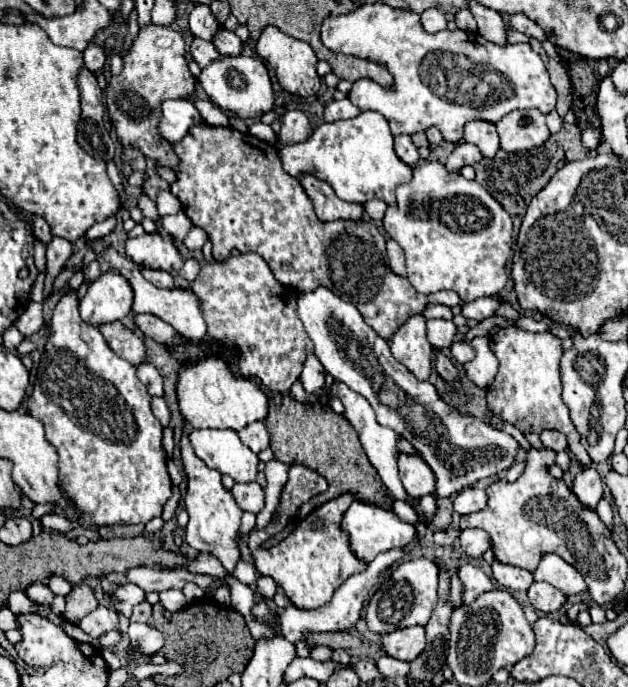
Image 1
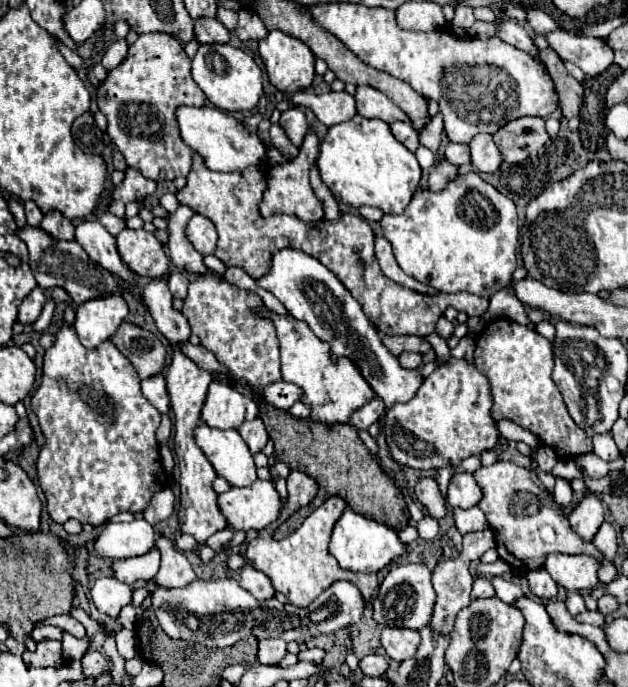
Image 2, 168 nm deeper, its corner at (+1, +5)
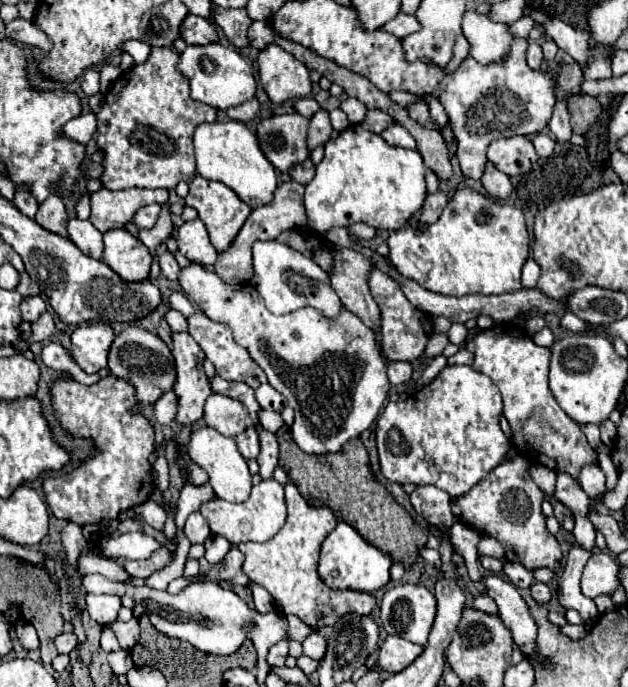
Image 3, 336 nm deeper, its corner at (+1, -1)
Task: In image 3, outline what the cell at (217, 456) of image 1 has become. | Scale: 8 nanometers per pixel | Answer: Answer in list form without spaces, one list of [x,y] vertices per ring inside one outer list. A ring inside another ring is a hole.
[[[208,426],[196,428],[190,436],[190,442],[188,442],[188,454],[196,464],[200,464],[208,472],[210,484],[212,484],[218,498],[228,500],[228,502],[248,500],[250,488],[252,488],[252,474],[248,470],[248,464],[246,464],[244,456],[238,450],[234,438],[222,436],[218,430],[208,428]]]

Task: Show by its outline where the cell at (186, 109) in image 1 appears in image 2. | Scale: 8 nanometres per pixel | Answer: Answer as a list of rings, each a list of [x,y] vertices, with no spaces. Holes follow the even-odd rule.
[[[182,106],[176,110],[176,118],[180,124],[182,140],[202,156],[204,164],[214,172],[238,172],[242,174],[250,166],[258,166],[266,170],[270,168],[270,160],[266,158],[266,148],[258,140],[256,134],[252,134],[238,118],[230,116],[224,110],[218,108],[194,108],[194,106]]]

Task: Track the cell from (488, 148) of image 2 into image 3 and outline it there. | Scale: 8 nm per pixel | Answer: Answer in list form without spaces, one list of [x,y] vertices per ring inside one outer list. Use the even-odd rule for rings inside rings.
[[[486,162],[484,174],[482,174],[482,186],[488,190],[488,194],[502,200],[512,192],[510,178],[504,172],[500,172],[492,162]]]

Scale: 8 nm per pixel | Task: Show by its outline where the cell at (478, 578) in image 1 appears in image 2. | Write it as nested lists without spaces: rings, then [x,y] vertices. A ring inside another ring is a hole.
[[[476,578],[474,580],[474,588],[472,588],[472,600],[476,598],[492,598],[494,596],[494,588],[490,584],[488,578]]]

